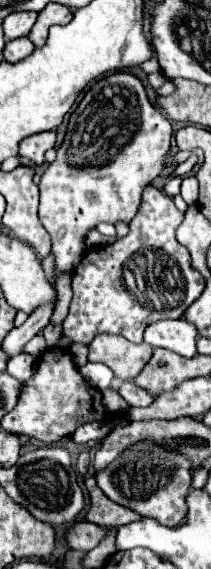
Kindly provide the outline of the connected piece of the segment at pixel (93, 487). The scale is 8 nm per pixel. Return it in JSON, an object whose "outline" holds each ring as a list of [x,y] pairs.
{"outline":[[[89,476],[85,480],[85,486],[89,488],[89,496],[91,496],[91,508],[89,508],[89,514],[87,514],[87,522],[93,522],[93,524],[99,524],[99,526],[105,526],[105,528],[119,528],[123,524],[129,524],[129,522],[141,518],[139,514],[111,502],[99,490],[93,476]]]}

